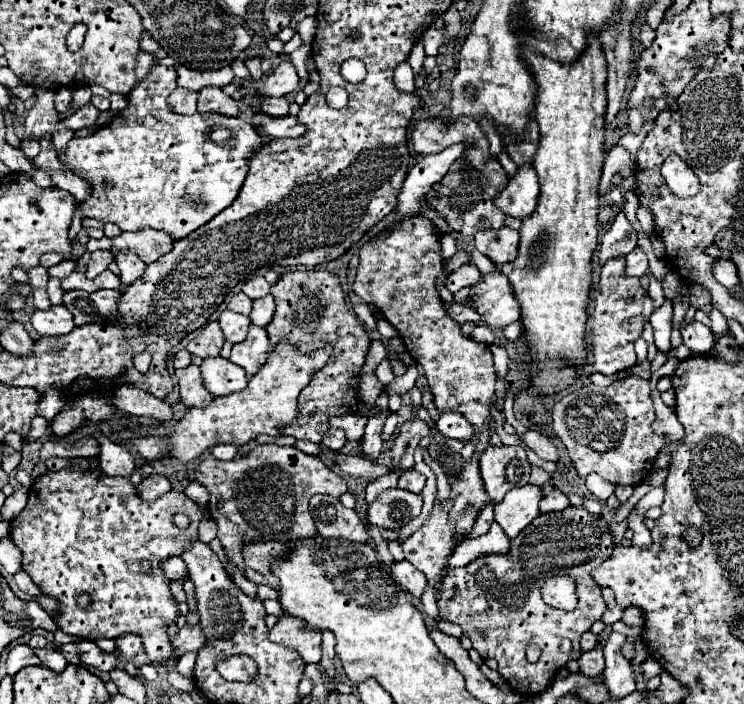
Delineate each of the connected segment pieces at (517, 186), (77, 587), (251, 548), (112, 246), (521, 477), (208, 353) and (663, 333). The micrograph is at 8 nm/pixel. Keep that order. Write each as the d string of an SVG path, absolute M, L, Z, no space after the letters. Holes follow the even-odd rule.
M531 164L525 168L517 168L513 176L509 176L507 186L495 196L495 206L501 208L503 214L515 216L515 218L525 218L529 216L539 198L539 180Z
M63 468L59 472L45 472L29 490L27 508L11 520L11 540L23 554L23 570L33 578L43 594L51 596L59 604L59 616L55 618L59 630L85 640L97 638L119 638L123 634L139 634L147 656L153 664L161 664L173 654L167 636L167 624L177 620L177 602L173 602L169 584L165 584L165 574L161 562L171 556L181 556L187 544L197 540L197 526L203 518L203 510L189 500L183 492L171 490L157 500L139 498L129 476L107 476L93 468ZM175 514L187 514L191 518L191 532L183 532L173 524ZM141 562L149 562L151 570L141 572ZM89 594L89 608L77 606L77 596Z
M245 542L243 544L243 560L245 560L245 570L243 576L255 584L267 584L271 588L277 588L279 582L277 578L271 574L269 562L273 558L279 558L281 554L285 554L285 544L277 544L277 542Z
M145 228L141 232L123 232L115 238L103 236L101 239L90 238L86 244L86 249L90 252L96 250L111 250L113 254L121 252L135 252L145 264L151 264L159 260L163 254L171 252L173 240L169 234Z
M491 446L481 454L479 466L493 502L501 502L509 490L529 482L531 464L523 446Z
M209 322L205 324L199 334L187 344L187 350L199 358L211 358L217 356L221 352L223 346L223 336L221 336L221 328L219 322Z
M665 300L665 304L655 310L649 318L651 326L653 326L653 332L655 332L655 344L657 344L657 350L661 352L667 352L671 350L671 342L669 342L669 334L671 334L671 300Z

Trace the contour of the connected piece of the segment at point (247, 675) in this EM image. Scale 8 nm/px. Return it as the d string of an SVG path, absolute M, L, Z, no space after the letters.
M231 656L219 662L219 672L225 680L237 680L237 682L249 682L257 676L257 664L249 656Z

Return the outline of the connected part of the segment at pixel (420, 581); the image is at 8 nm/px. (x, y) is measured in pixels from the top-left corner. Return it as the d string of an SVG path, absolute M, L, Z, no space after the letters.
M407 560L403 562L395 562L391 566L391 574L393 580L409 594L413 594L415 598L421 598L421 594L427 588L427 578L423 572L419 572L417 568L413 568L413 564L409 564Z

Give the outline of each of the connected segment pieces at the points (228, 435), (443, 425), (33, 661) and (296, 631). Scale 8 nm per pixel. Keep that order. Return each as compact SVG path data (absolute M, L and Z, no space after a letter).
M283 340L273 352L267 354L267 362L251 380L249 386L241 392L233 392L229 396L215 398L207 408L191 408L177 422L175 432L165 442L163 438L145 436L131 440L137 452L145 460L157 460L163 456L173 456L181 462L191 462L199 458L205 450L217 444L235 444L243 446L253 440L257 434L279 436L279 424L291 422L297 416L297 396L309 384L311 374L321 370L331 356L331 346L315 350L311 354L297 352L287 340Z
M443 412L437 420L437 430L445 438L469 442L473 436L473 426L459 412Z
M27 644L15 646L7 656L7 672L11 676L15 676L25 666L39 666L39 664L41 664L41 660L33 654L33 650Z
M283 616L271 630L269 640L275 644L285 644L297 648L305 662L319 662L321 660L321 632L301 628L301 620Z

